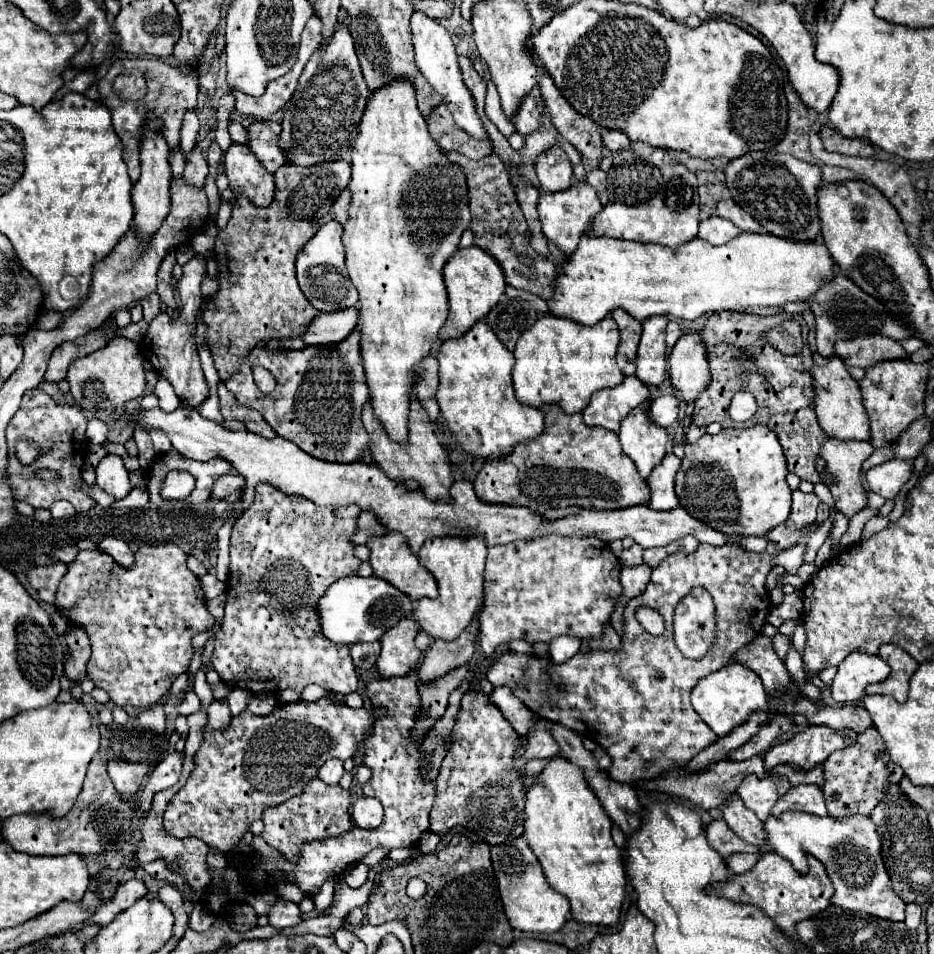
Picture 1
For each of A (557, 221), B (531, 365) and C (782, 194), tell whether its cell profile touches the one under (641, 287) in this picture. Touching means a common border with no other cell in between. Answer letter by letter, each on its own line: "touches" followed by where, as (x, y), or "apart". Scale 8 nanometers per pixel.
A: touches (577, 243)
B: touches (577, 321)
C: touches (791, 239)

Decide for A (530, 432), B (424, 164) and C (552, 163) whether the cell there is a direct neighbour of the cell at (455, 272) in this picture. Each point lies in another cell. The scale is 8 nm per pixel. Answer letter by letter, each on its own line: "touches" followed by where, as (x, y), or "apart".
A: touches (463, 333)
B: touches (446, 293)
C: apart

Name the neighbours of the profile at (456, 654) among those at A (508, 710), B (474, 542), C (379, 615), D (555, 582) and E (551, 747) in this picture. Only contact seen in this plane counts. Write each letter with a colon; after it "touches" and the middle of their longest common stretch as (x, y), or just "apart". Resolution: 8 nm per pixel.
A: apart
B: touches (459, 633)
C: apart
D: touches (479, 629)
E: apart

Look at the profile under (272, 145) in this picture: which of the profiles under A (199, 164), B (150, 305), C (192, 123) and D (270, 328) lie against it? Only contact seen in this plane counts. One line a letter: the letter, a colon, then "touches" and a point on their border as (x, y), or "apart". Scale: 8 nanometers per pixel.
A: apart
B: apart
C: apart
D: touches (280, 167)

